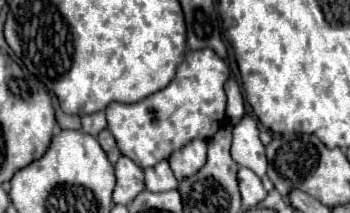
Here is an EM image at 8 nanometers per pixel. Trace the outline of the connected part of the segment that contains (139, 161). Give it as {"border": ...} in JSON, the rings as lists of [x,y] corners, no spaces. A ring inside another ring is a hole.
{"border":[[[213,49],[189,51],[185,53],[183,63],[177,67],[173,81],[165,89],[137,103],[109,103],[105,109],[107,127],[113,133],[119,151],[135,165],[145,169],[157,161],[169,159],[169,153],[181,149],[181,145],[187,145],[197,137],[213,137],[213,133],[217,133],[225,121],[227,97],[223,85],[227,77],[229,69]]]}

